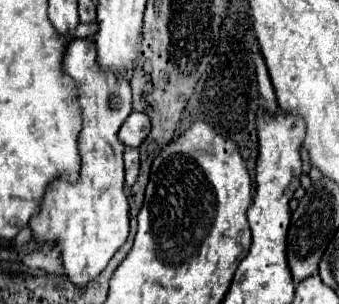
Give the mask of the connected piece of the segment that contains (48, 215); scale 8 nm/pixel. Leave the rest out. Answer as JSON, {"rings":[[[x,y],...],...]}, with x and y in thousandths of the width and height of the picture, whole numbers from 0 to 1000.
{"rings":[[[218,128],[201,148],[195,188],[189,188],[189,234],[224,266],[236,319],[230,339],[242,352],[242,438],[236,438],[236,516],[242,549],[230,569],[230,589],[206,602],[206,582],[171,582],[159,589],[130,635],[130,655],[118,668],[112,701],[88,720],[88,747],[100,766],[100,786],[118,799],[153,793],[177,806],[183,826],[183,872],[195,885],[195,905],[224,931],[230,944],[248,944],[265,918],[289,911],[301,885],[319,872],[330,839],[366,806],[378,780],[378,655],[366,641],[366,477],[348,464],[348,424],[372,398],[372,385],[389,365],[389,313],[383,313],[383,273],[366,247],[301,234],[283,201],[283,141],[271,128]]]}

